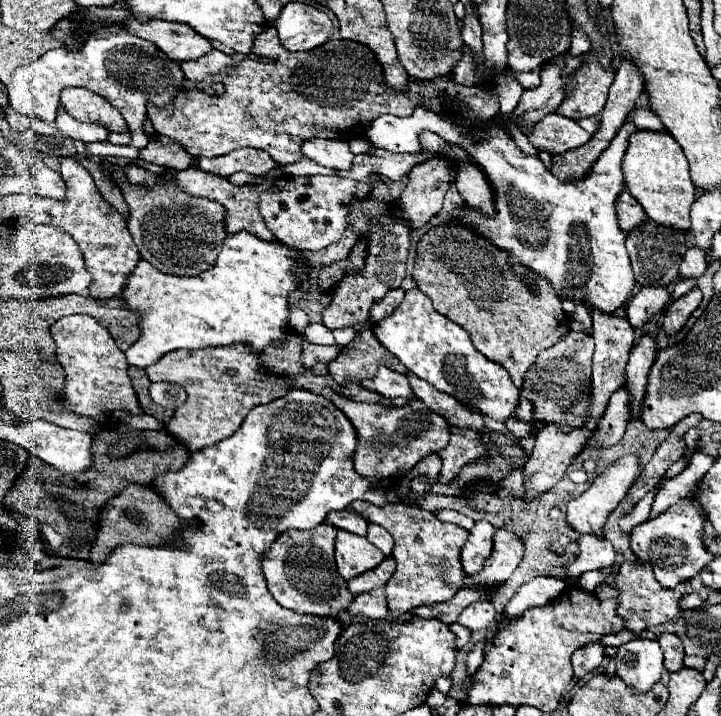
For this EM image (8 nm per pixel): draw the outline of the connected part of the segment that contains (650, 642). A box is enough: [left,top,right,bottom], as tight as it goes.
[616,637,664,693]

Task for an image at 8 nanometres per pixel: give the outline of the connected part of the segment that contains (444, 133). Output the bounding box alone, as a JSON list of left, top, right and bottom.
[365,93,636,327]

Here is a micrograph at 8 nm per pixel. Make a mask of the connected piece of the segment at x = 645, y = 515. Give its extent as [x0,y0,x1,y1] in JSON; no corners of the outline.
[618,485,660,533]

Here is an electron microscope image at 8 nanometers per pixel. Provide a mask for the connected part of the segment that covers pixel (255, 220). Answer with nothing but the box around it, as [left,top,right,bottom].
[176,169,274,239]

